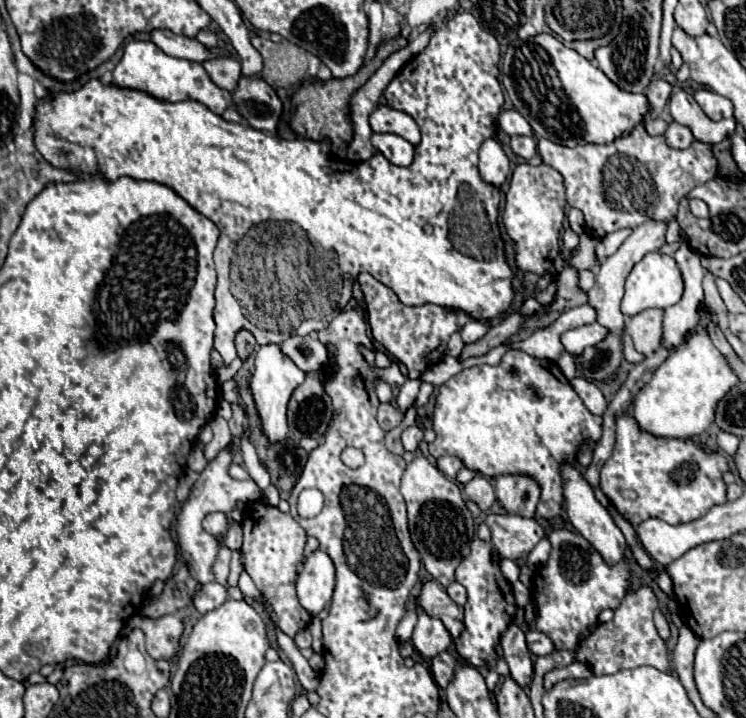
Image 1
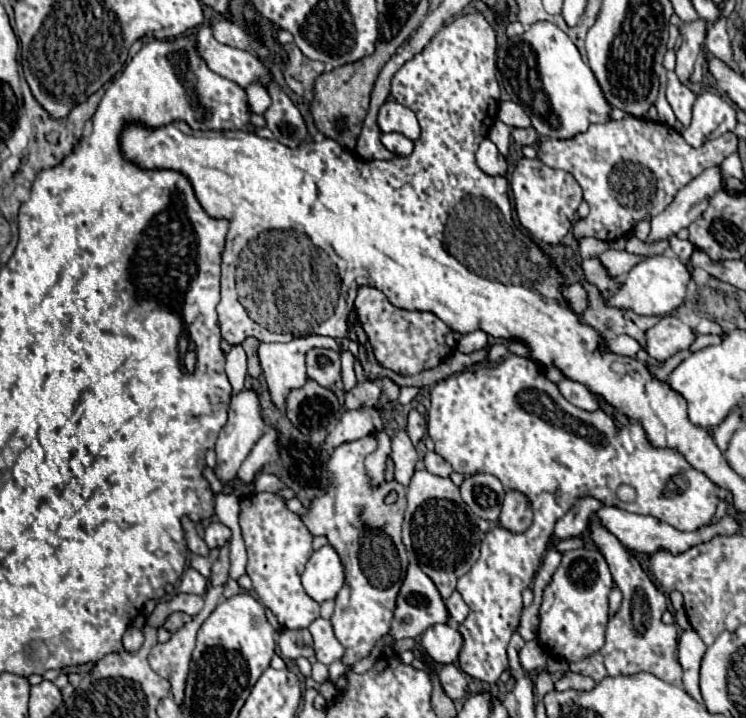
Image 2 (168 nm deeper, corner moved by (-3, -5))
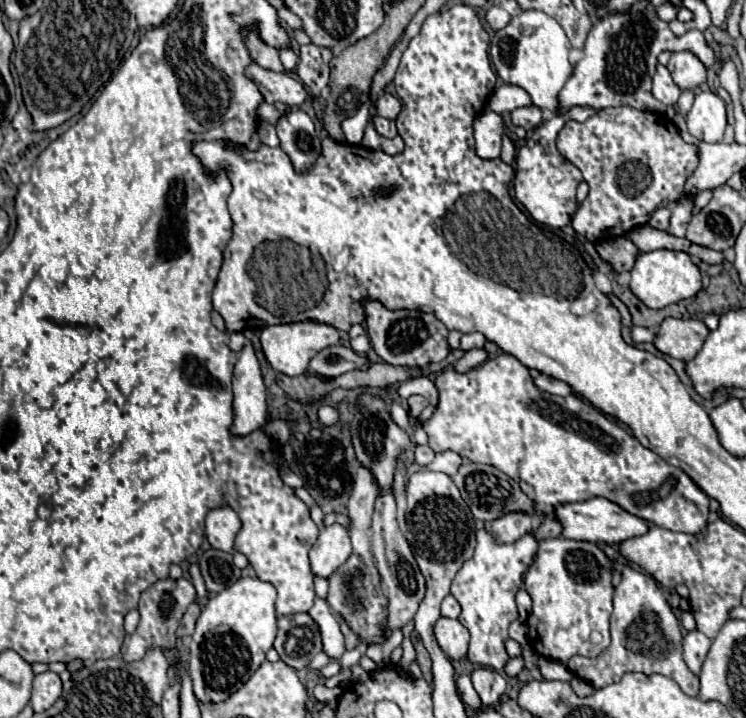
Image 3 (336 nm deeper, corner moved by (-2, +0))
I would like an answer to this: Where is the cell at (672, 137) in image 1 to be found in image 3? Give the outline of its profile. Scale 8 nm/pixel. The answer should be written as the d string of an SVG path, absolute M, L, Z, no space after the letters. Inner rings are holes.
M701 91L687 113L689 133L705 143L719 143L727 127L725 101L713 91Z

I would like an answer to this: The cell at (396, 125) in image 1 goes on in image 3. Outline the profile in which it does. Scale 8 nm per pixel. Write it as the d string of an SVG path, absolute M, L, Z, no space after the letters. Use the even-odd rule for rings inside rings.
M383 93L377 99L377 115L385 117L385 119L397 119L397 115L401 113L401 101L389 93Z

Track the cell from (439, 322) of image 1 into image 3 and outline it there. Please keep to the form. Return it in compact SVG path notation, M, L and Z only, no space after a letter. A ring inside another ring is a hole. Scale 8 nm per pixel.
M363 299L361 305L365 311L367 335L371 347L385 363L401 365L401 367L423 367L431 363L441 363L449 355L451 351L447 343L449 329L433 313L409 311L409 309L391 311L385 305L381 305L381 301L373 301L373 299Z

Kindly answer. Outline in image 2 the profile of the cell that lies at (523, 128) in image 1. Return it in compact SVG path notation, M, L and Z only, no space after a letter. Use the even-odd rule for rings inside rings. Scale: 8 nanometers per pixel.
M500 102L498 108L498 118L508 124L510 128L528 128L530 126L530 118L528 114L522 110L522 106L518 106L516 102Z

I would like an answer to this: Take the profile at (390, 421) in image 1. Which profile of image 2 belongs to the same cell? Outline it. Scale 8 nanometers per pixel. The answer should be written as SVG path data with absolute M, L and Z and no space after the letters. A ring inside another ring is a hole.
M382 430L378 432L378 448L374 450L374 454L366 458L366 472L370 474L372 486L382 486L386 482L384 472L386 472L388 454L390 454L390 436Z

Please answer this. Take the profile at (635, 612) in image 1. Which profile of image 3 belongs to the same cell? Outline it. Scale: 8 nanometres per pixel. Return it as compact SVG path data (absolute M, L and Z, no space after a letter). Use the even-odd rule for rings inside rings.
M623 565L621 583L615 587L611 615L611 645L597 657L571 657L567 667L579 679L593 683L593 687L605 687L617 683L627 671L659 673L677 681L677 685L691 697L699 693L699 677L693 675L681 655L681 631L679 621L673 615L663 591L653 577L643 571Z

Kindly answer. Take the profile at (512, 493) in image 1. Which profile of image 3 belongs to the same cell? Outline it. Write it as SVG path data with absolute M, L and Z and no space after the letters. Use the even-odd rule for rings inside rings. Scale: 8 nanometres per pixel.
M523 511L507 513L499 519L495 519L491 525L491 535L495 537L497 543L513 543L531 531L533 531L531 515L523 513Z

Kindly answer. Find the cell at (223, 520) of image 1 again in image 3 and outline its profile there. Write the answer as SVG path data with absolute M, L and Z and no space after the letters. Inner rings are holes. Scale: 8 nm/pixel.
M219 507L207 513L207 541L213 549L219 551L233 551L233 539L241 529L241 521L231 507Z

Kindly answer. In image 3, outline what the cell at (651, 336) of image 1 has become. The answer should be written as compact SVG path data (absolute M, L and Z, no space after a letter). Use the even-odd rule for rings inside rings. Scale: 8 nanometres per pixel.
M667 317L659 325L653 343L663 355L689 361L701 351L707 335L709 335L709 329L699 319Z

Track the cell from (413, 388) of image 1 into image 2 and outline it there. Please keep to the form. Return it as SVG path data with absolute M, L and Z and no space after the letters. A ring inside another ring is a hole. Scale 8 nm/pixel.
M404 430L396 432L396 436L392 438L392 462L394 462L394 480L400 482L402 486L408 486L416 466L416 448Z

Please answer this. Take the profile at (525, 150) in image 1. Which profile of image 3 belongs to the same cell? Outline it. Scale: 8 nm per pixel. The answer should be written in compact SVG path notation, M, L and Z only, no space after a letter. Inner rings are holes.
M531 105L525 109L515 109L511 113L511 121L513 121L513 125L523 127L525 131L533 131L543 123L543 115L541 115L541 109L533 109L533 105Z

